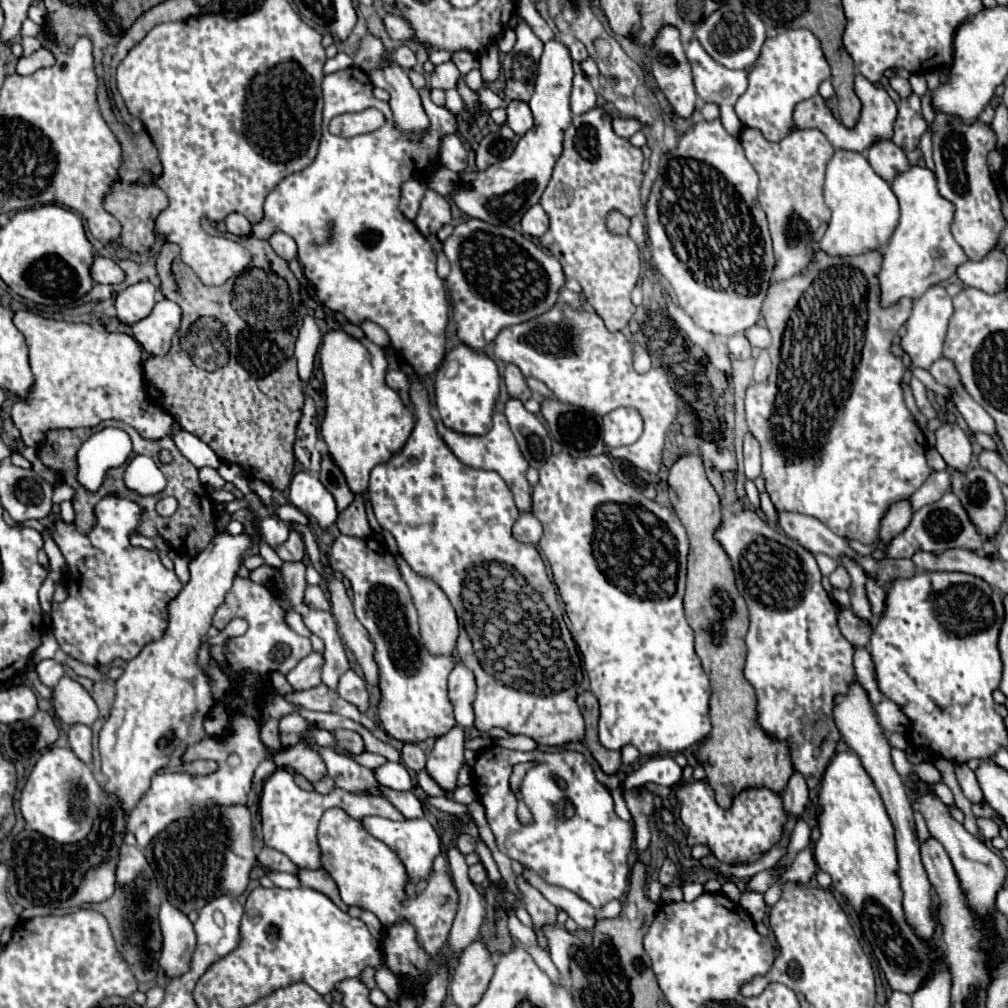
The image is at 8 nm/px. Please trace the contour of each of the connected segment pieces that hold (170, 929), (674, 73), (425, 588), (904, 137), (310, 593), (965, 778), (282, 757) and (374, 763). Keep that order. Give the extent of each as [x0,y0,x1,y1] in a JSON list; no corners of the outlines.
[[159,902,195,978],[647,26,697,118],[397,560,459,654],[893,92,927,152],[305,586,331,610],[955,764,983,804],[275,742,327,782],[355,752,387,770]]

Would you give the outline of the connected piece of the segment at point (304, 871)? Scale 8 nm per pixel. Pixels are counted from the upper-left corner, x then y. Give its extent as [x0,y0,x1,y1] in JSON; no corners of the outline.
[297,868,347,912]

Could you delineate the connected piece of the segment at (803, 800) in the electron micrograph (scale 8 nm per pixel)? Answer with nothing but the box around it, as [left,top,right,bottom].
[781,770,809,816]

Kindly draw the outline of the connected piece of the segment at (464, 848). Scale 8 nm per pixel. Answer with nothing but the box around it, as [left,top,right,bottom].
[457,834,475,854]

